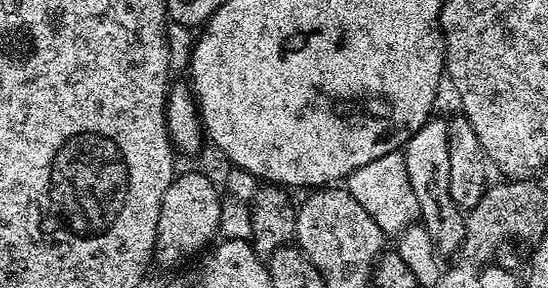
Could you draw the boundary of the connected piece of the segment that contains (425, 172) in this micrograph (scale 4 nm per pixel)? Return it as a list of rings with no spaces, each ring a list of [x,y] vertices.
[[[430,118],[411,136],[402,152],[405,158],[409,184],[417,196],[420,207],[419,219],[430,234],[437,253],[459,253],[464,240],[466,216],[450,198],[450,146],[448,145],[448,120]]]

